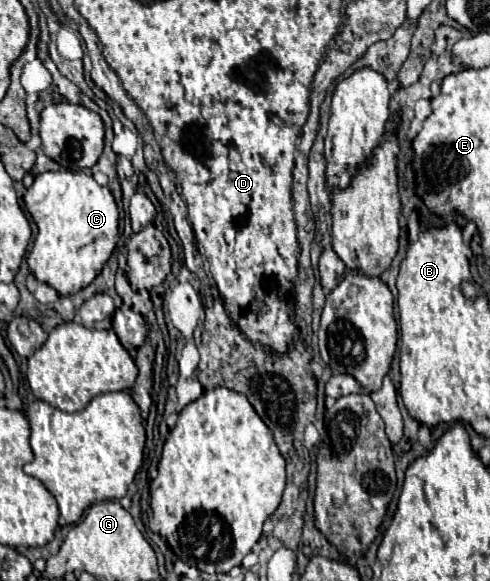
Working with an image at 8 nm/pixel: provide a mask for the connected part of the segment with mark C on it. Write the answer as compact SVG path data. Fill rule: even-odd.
M44 172L34 178L34 184L26 190L24 202L28 212L38 224L38 236L34 238L32 252L28 256L28 266L32 274L40 280L50 284L60 296L76 294L86 288L102 270L106 260L116 248L118 242L118 206L108 186L100 186L92 174L80 172Z

